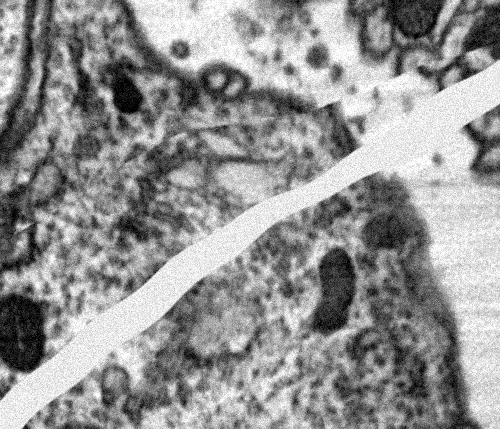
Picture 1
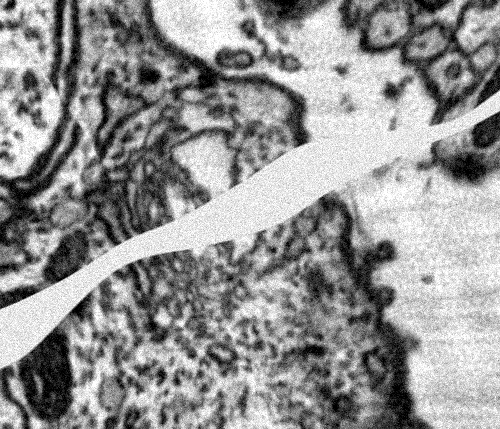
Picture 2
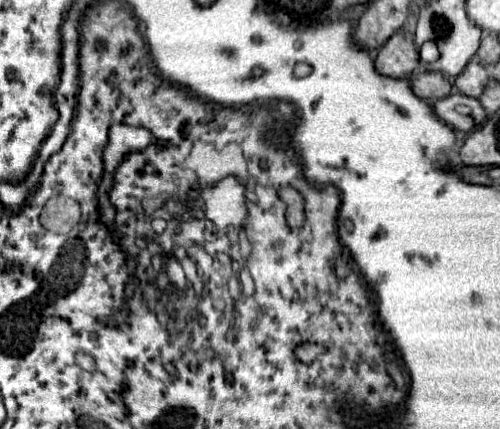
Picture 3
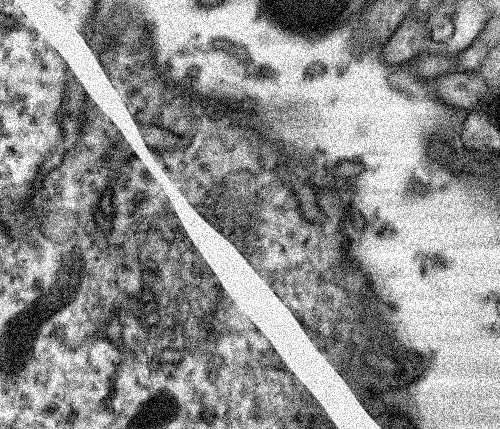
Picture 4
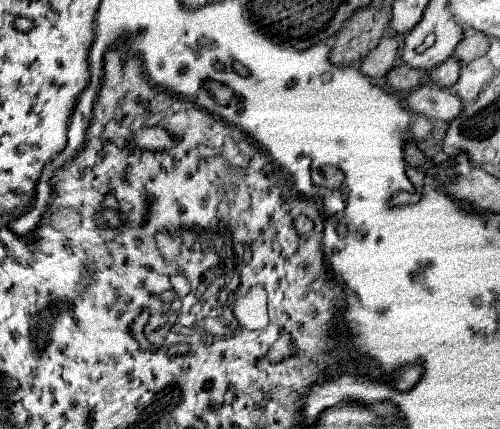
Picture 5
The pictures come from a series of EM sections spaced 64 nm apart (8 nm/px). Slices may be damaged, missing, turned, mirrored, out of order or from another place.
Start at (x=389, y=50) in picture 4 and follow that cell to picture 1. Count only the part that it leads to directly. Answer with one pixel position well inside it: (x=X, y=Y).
(x=378, y=29)

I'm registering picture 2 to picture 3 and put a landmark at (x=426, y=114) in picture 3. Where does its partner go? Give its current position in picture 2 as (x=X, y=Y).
(x=409, y=83)

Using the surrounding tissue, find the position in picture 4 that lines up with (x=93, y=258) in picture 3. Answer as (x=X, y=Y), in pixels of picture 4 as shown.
(x=88, y=269)

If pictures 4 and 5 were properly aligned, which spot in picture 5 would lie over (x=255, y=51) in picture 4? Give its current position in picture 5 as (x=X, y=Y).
(x=241, y=52)

